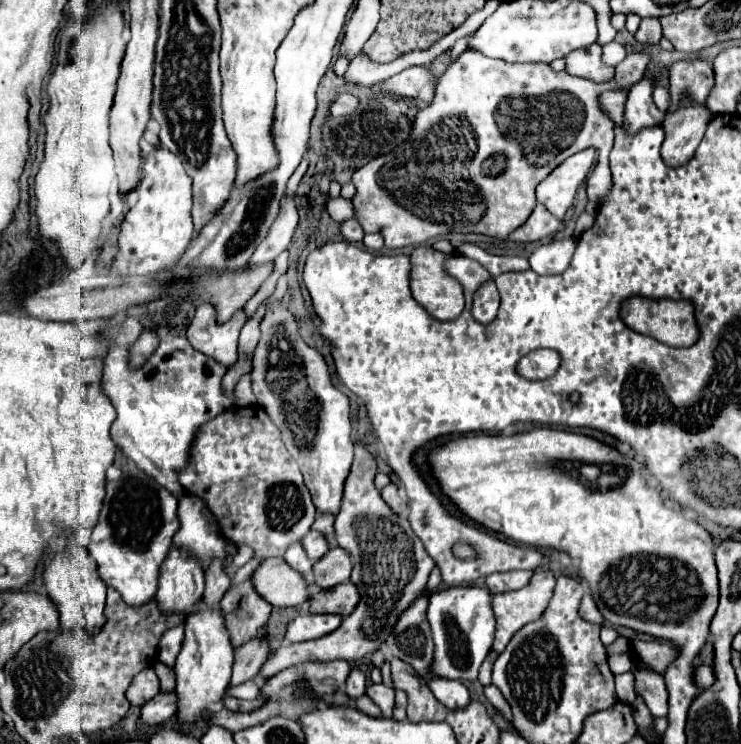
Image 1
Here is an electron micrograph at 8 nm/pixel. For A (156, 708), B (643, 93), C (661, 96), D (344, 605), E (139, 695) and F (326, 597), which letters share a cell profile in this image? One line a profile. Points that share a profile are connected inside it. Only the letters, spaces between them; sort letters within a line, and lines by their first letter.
A
B
C
D F
E

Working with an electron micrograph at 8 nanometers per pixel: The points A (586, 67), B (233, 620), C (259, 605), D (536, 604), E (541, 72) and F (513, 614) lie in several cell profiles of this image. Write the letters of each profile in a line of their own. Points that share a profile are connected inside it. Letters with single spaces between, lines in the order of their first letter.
A
B C
D F
E

